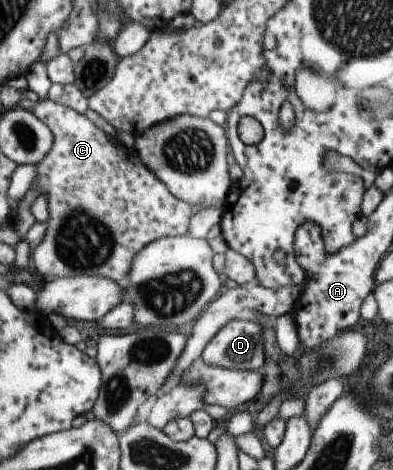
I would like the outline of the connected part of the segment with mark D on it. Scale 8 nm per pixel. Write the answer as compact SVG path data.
M232 319L204 346L201 363L232 370L261 370L262 327L256 321Z

